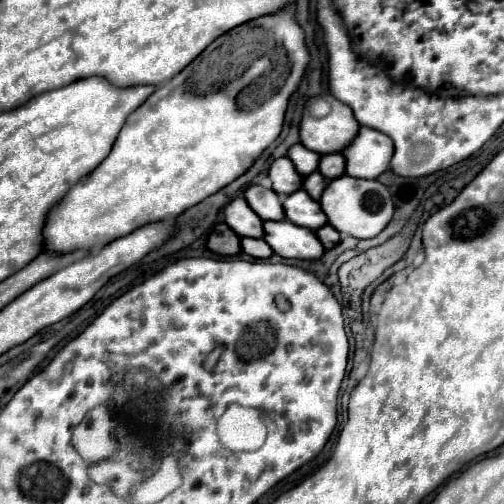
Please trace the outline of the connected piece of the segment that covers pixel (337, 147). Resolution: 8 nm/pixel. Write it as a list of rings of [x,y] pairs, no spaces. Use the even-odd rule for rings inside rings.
[[[329,93],[312,97],[306,102],[303,117],[299,123],[299,139],[301,139],[301,145],[305,145],[307,149],[319,155],[339,153],[343,147],[347,147],[347,143],[351,143],[357,131],[359,131],[359,123],[351,107],[341,103]]]

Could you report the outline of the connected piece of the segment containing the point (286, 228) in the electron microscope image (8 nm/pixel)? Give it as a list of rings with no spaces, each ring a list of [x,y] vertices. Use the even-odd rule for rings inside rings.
[[[283,219],[283,221],[265,221],[263,229],[265,229],[263,239],[281,257],[319,259],[325,253],[321,241],[315,237],[313,231],[309,231],[305,227],[299,227],[295,223],[289,223],[287,219]]]

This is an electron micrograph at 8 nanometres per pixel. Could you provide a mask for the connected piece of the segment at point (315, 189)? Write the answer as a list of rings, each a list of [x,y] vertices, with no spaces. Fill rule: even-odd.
[[[313,171],[311,175],[303,177],[303,189],[305,189],[315,201],[319,199],[319,195],[321,195],[325,183],[327,183],[327,181],[323,179],[323,175],[319,175],[319,171]]]

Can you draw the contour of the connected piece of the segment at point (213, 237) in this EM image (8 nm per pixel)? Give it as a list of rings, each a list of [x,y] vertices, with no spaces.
[[[217,223],[207,237],[207,247],[217,255],[237,255],[241,239],[225,223]]]

